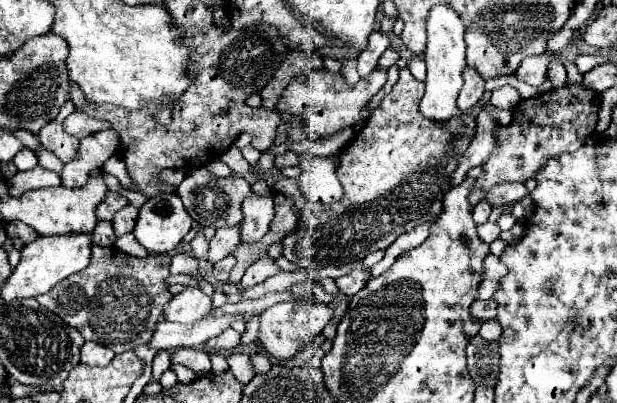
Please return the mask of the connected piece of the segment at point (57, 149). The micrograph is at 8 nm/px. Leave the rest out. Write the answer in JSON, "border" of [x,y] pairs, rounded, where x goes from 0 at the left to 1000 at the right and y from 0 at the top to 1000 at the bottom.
{"border":[[[96,300],[76,305],[63,325],[63,350],[73,355],[73,365],[83,370],[102,404],[115,400],[128,365],[128,345],[122,345],[122,335],[109,335],[109,325],[102,325],[102,310]]]}

